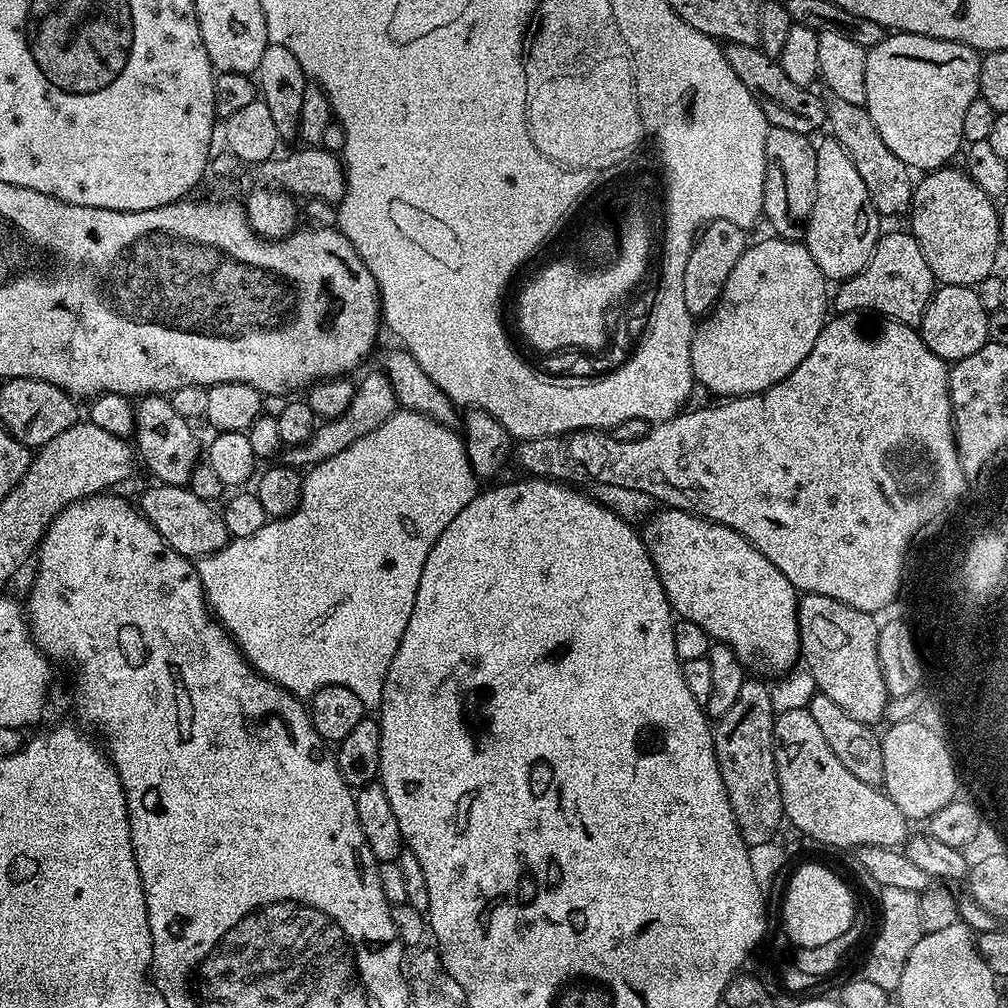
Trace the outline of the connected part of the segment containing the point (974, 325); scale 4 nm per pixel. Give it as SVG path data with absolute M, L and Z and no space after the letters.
M941 285L927 304L927 310L918 325L918 331L932 353L938 354L945 362L953 364L974 354L989 341L988 315L973 287Z

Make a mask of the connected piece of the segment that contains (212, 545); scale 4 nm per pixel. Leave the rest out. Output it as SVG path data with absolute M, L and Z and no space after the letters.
M156 482L151 486L153 488L141 494L138 507L175 552L189 558L199 558L228 545L230 537L226 522L215 503L198 498L188 486L182 484Z

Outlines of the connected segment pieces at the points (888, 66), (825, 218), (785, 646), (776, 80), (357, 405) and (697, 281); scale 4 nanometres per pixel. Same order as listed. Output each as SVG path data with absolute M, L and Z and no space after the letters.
M897 32L885 35L878 46L867 49L866 58L866 102L874 126L878 126L878 134L882 134L882 142L902 158L902 162L913 170L935 170L943 168L960 144L965 143L962 134L962 121L970 102L980 95L980 62L981 53L975 48L959 44L953 40L939 40L929 36L919 36L909 32Z
M825 138L816 144L816 165L818 190L806 221L806 243L814 262L818 262L818 270L829 281L843 282L872 261L876 241L882 235L882 217L870 198L870 190L866 190L866 182L862 182L862 174L858 174L858 166L850 162L850 154L837 140Z
M665 507L663 510L657 511L643 525L642 535L644 545L647 546L650 558L654 562L654 570L666 590L666 598L672 603L673 613L679 619L698 622L698 626L705 628L713 641L728 644L730 650L734 650L734 654L738 654L738 662L742 662L745 669L757 677L769 678L768 676L774 676L773 678L780 678L797 667L802 656L800 653L800 626L796 617L798 590L789 582L786 574L782 574L782 570L778 570L778 566L774 566L774 562L770 562L770 558L766 558L766 554L759 552L749 540L742 538L742 534L738 534L732 528L715 524L712 520L703 520L701 516L696 516L693 512L683 512L677 508Z
M728 44L724 48L730 66L734 66L734 74L742 78L742 86L750 90L750 94L758 102L769 125L782 130L794 130L805 134L813 134L826 124L826 104L823 104L812 88L797 86L790 79L786 70L782 70L779 59L770 57L758 46L750 44Z
M381 382L381 384L368 384L365 388L357 387L346 411L336 419L319 423L304 444L289 447L283 453L283 463L297 470L321 464L326 458L332 458L334 455L340 454L342 450L348 449L350 445L358 439L364 438L366 434L373 433L382 422L386 422L386 418L390 418L392 413L397 411L397 408L396 395L392 393L391 384Z
M709 220L697 235L690 258L686 258L686 274L682 278L686 310L690 310L692 317L707 316L720 300L722 290L726 286L726 278L730 278L730 270L734 270L746 247L744 232L740 228L743 227L735 220Z

